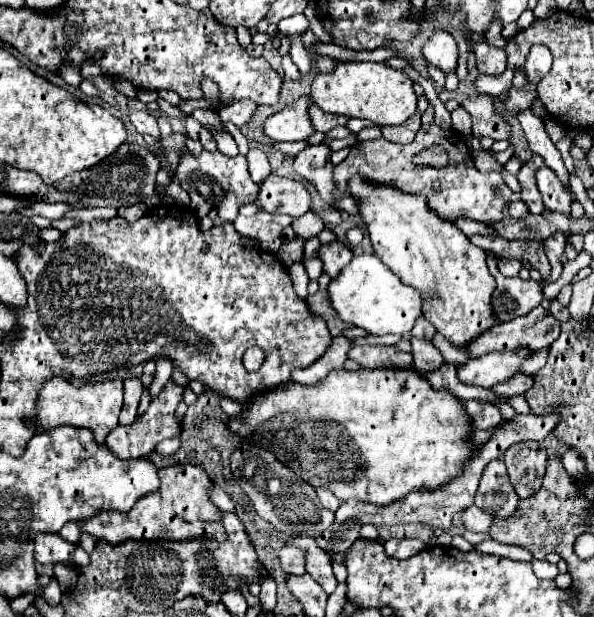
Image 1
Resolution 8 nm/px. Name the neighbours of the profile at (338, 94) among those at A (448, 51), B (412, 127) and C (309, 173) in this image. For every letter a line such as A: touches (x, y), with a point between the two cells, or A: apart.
A: apart
B: touches (400, 124)
C: apart

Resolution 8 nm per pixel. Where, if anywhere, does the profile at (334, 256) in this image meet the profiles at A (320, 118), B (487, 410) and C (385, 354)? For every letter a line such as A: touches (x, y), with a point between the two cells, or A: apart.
A: apart
B: apart
C: apart

